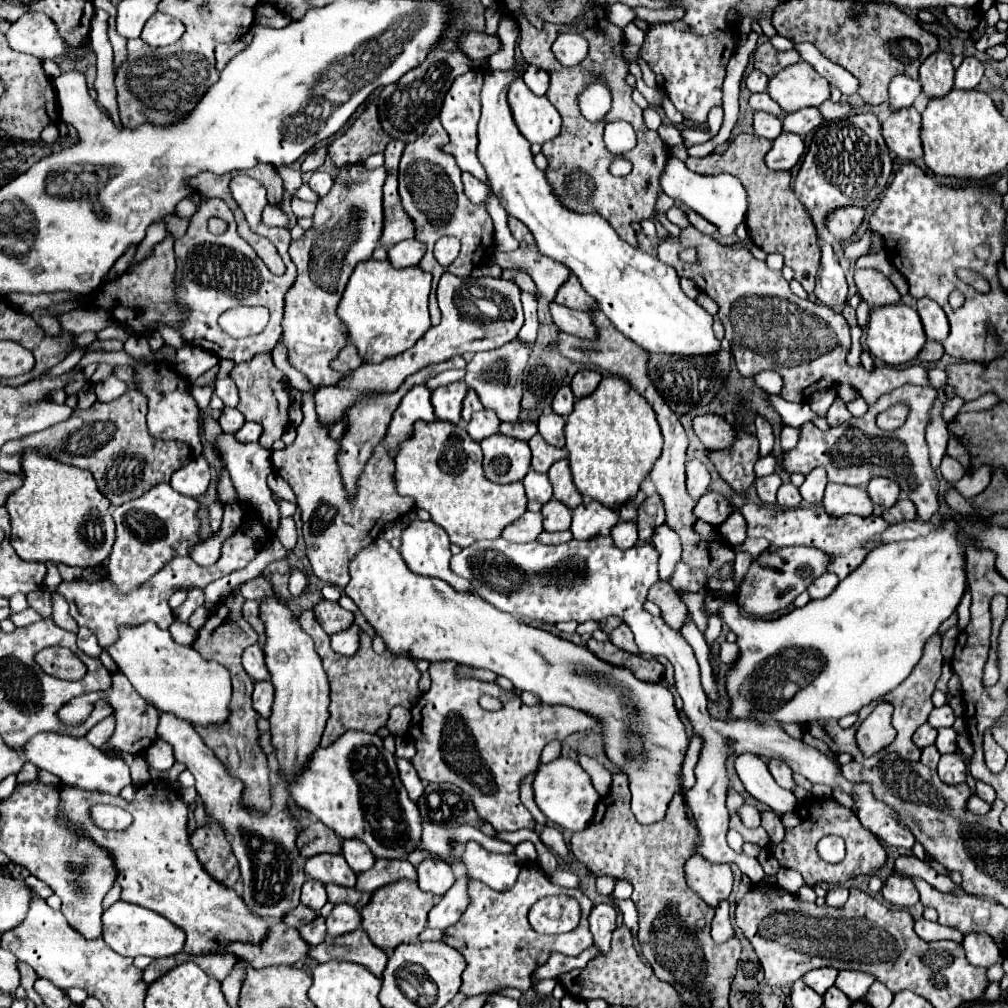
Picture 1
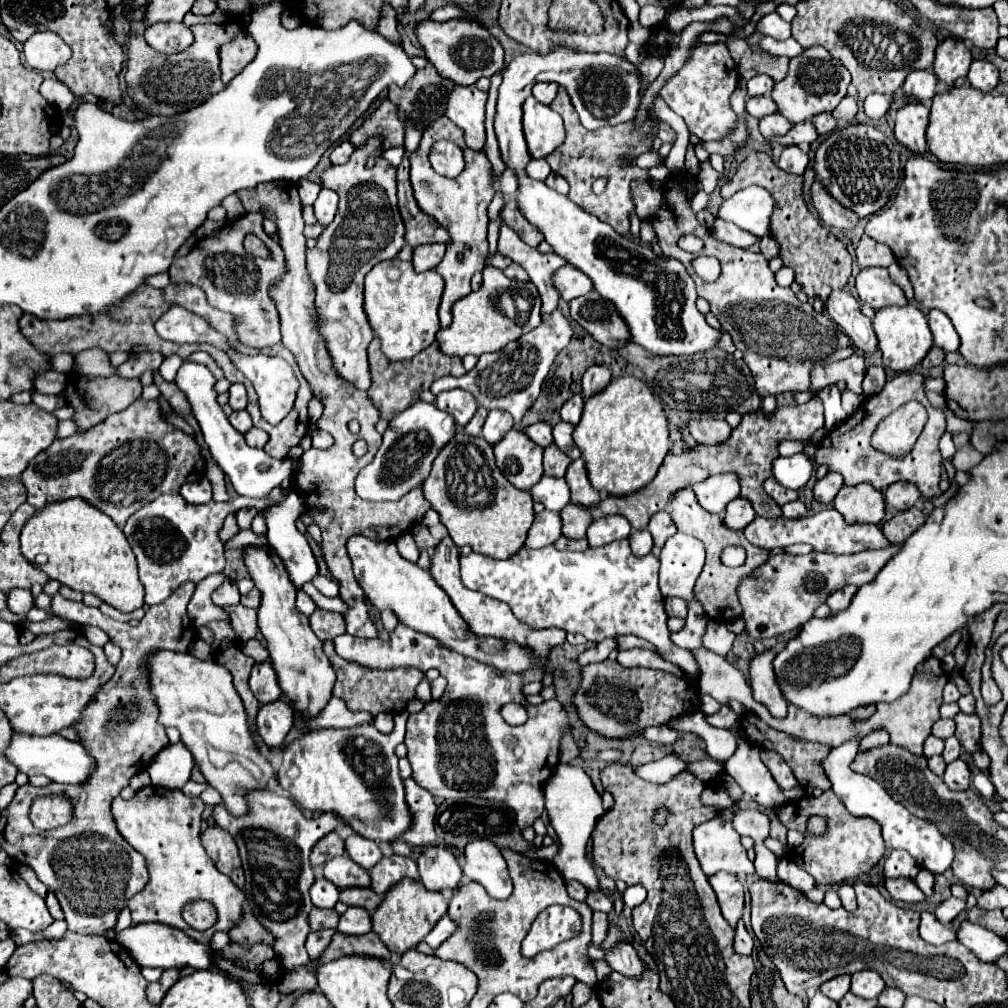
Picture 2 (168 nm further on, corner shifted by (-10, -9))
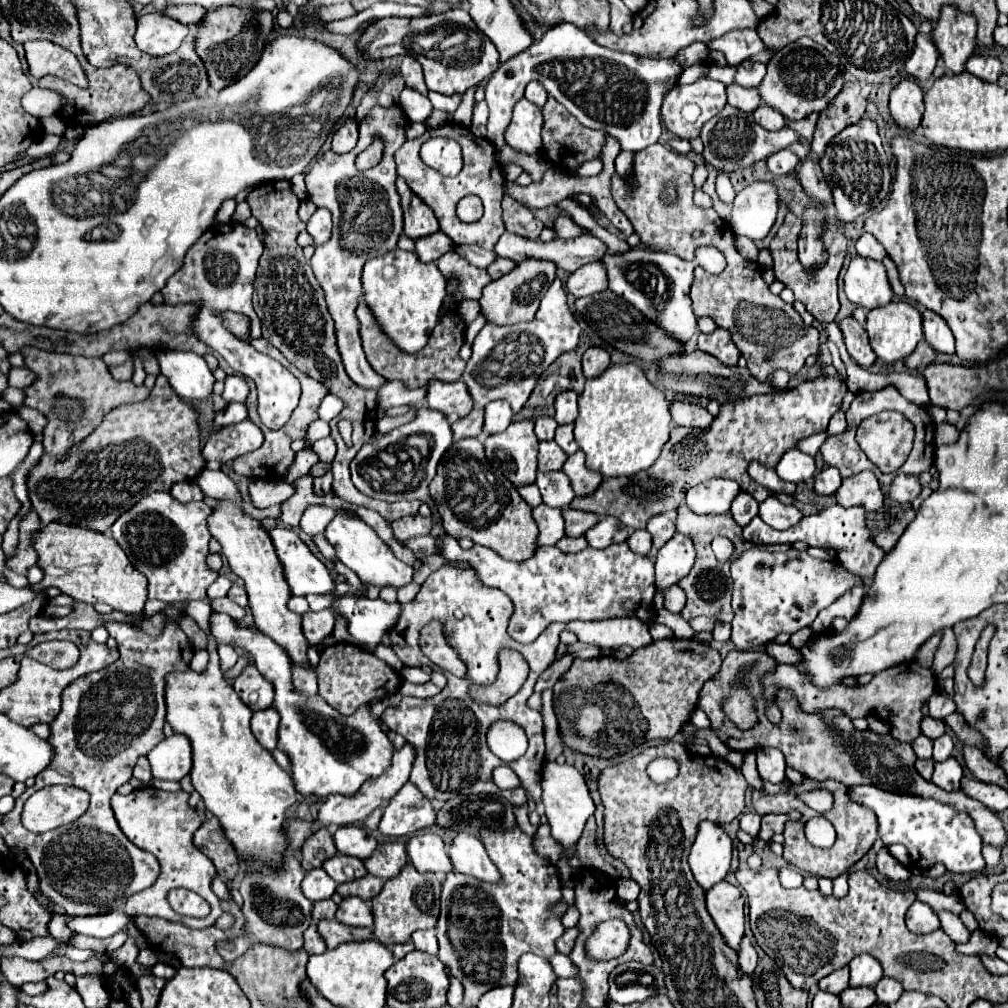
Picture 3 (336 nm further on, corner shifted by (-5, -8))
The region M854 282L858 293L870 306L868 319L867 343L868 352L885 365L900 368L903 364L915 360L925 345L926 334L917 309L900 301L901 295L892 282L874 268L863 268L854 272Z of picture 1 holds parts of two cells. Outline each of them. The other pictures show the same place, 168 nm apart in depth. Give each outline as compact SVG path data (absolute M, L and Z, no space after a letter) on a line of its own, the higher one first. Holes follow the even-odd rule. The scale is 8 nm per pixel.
M863 268L854 272L854 282L858 293L867 302L870 309L888 306L900 302L901 295L892 282L874 268Z
M901 301L897 304L872 309L866 333L868 352L883 361L885 365L898 368L915 360L926 341L923 323L917 309L907 306Z

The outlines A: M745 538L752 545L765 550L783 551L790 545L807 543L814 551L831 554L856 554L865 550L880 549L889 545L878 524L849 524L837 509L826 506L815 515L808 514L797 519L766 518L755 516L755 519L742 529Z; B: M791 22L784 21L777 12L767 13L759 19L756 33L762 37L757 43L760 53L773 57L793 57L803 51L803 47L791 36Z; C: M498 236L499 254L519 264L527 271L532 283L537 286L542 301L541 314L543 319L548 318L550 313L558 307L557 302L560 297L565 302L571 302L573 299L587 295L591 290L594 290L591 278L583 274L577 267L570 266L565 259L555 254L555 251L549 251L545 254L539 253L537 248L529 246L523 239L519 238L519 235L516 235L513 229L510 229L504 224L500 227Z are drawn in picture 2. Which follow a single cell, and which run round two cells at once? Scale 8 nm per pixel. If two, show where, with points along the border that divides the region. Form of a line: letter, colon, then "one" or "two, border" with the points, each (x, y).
A: one
B: two, border (762, 36), (770, 35), (778, 39), (785, 39), (791, 36)
C: two, border (567, 264), (562, 266), (553, 275), (553, 284), (560, 296)

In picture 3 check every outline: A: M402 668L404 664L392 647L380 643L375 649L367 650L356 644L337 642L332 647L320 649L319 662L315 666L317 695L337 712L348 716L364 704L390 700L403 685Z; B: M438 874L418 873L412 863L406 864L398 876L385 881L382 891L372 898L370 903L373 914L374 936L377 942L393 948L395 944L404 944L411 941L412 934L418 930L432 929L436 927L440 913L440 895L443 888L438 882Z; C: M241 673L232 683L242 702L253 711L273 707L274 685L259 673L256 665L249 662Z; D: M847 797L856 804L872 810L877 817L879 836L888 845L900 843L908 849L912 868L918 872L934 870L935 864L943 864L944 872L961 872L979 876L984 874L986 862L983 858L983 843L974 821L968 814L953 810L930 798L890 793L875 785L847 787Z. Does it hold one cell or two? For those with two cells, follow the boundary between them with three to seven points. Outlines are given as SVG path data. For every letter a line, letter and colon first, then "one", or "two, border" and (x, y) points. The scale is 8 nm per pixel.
A: two, border (372, 650), (378, 658), (385, 661), (399, 673)
B: one
C: one
D: one

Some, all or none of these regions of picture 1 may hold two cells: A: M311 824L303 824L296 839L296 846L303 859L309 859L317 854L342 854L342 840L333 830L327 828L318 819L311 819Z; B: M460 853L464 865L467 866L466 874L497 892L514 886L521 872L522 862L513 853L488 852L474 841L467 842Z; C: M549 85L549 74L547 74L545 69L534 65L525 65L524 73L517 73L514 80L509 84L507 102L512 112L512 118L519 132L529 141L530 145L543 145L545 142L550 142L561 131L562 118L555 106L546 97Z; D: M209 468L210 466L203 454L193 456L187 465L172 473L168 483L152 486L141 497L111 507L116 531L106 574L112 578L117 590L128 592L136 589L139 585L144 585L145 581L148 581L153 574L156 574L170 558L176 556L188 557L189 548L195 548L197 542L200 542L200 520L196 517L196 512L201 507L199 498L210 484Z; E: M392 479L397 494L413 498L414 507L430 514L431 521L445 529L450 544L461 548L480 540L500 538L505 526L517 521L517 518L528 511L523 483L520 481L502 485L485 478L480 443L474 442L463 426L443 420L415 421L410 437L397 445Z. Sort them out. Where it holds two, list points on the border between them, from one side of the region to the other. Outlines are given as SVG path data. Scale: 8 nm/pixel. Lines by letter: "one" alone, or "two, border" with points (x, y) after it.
A: one
B: one
C: two, border (521, 74), (524, 83), (536, 95), (545, 96)
D: two, border (168, 482), (175, 490), (198, 499)
E: one

